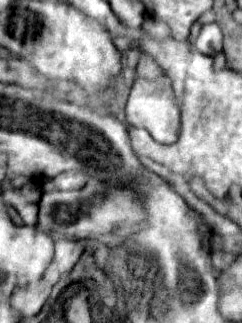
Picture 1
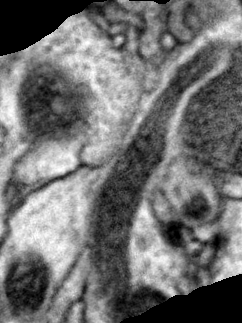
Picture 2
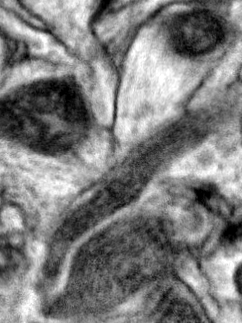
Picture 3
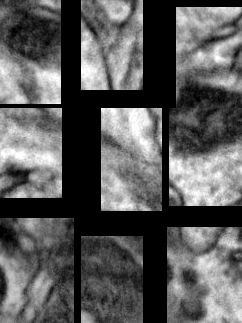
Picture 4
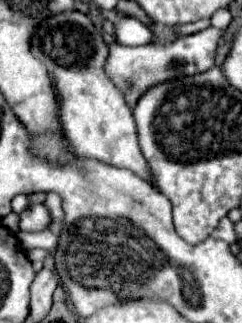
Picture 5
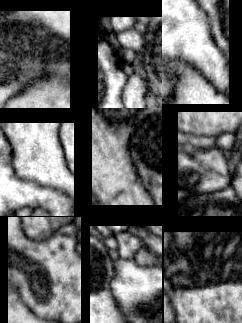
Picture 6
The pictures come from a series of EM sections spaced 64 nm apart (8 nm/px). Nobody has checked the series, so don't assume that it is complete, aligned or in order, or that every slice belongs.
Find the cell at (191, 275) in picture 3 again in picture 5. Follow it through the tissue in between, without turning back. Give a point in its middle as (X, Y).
(45, 282)

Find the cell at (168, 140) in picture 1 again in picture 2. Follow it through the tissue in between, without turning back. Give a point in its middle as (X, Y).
(46, 162)

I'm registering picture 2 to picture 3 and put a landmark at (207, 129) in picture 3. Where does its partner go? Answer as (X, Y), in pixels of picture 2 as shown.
(116, 254)

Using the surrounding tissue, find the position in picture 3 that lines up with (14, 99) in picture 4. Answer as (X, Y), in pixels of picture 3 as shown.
(206, 100)

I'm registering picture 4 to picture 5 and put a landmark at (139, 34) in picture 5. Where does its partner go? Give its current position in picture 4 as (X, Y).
(124, 12)

